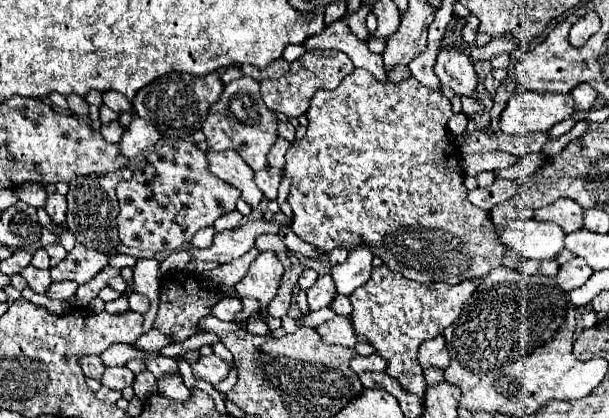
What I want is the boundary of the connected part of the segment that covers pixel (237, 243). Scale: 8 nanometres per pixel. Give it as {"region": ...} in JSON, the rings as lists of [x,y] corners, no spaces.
{"region":[[[255,219],[255,221],[249,221],[249,223],[245,223],[237,229],[217,233],[215,241],[213,241],[213,247],[209,247],[209,249],[193,249],[191,247],[189,251],[195,259],[201,259],[201,261],[231,263],[231,261],[243,257],[255,245],[255,239],[261,233],[277,235],[279,229],[281,229],[281,223],[277,223],[277,221]]]}

